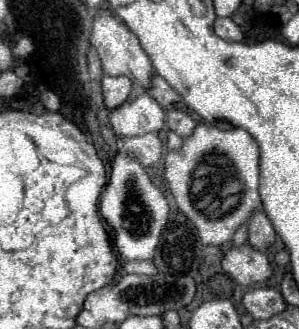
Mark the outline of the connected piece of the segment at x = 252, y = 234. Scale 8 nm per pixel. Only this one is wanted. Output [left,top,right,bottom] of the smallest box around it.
[248,210,276,252]

